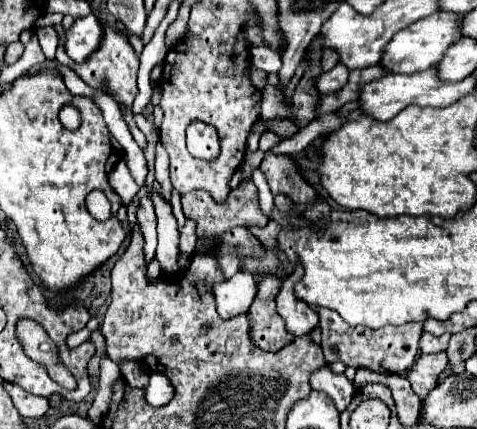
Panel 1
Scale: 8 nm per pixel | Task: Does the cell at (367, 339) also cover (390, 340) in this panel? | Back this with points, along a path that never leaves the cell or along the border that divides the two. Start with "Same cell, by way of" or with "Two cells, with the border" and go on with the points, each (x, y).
Same cell, by way of (378, 343)

